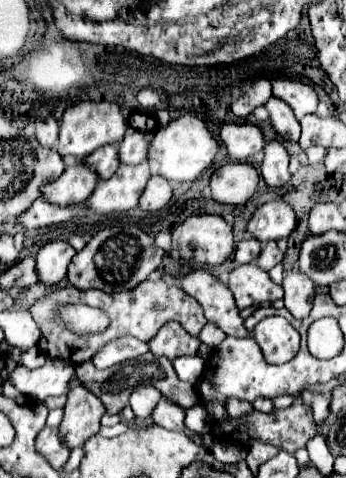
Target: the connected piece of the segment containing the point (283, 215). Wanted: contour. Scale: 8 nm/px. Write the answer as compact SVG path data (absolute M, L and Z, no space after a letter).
M270 201L260 205L248 221L248 231L262 243L284 239L296 227L294 209L284 201Z

